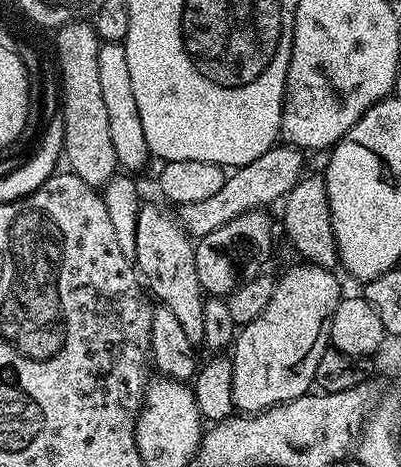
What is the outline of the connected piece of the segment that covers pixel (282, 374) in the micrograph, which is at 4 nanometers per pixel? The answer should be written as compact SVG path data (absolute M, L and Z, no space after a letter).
M307 262L304 268L291 268L282 277L278 277L273 298L269 298L269 306L261 310L261 314L253 322L242 325L238 329L230 353L232 364L232 402L243 414L254 414L275 408L290 400L296 400L312 391L311 383L319 376L319 366L323 363L331 342L331 323L333 310L337 310L341 299L339 280L334 271L317 268Z

